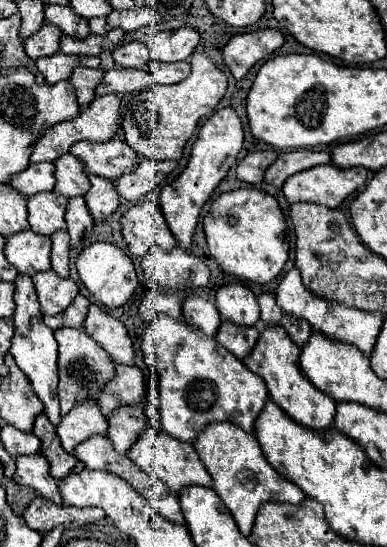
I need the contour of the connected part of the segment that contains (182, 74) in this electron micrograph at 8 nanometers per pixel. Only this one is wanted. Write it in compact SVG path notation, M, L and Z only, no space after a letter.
M151 60L144 69L133 69L133 70L147 70L149 72L149 76L153 76L153 80L155 80L155 84L162 85L170 85L177 84L177 82L181 82L181 80L185 80L189 74L191 74L191 66L189 66L189 62L173 62L173 64L165 64L165 62L159 62L159 60Z

